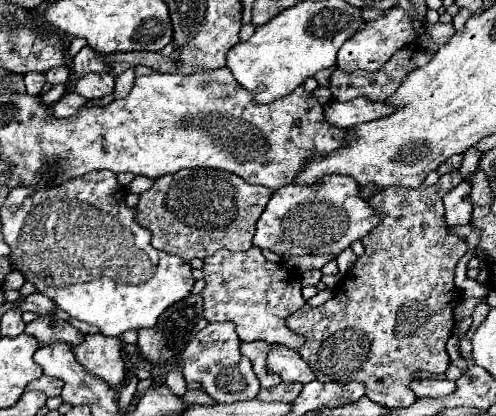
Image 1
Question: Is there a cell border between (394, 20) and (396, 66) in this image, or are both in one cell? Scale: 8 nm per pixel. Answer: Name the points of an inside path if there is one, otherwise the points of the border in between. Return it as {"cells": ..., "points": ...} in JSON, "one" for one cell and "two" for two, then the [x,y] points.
{"cells":"two","points":[[337,67],[346,70],[346,72],[355,72],[361,69],[376,71],[384,66],[397,49],[418,41]]}

